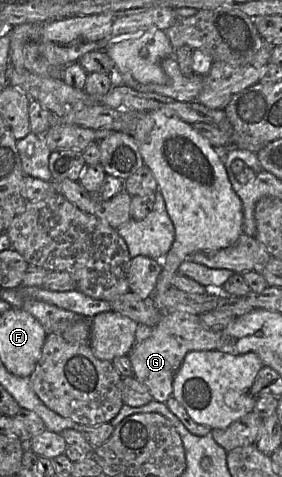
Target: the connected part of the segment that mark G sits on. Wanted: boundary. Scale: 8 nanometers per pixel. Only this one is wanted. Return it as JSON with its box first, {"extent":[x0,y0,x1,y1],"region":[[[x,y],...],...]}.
{"extent":[128,311,226,403],"region":[[[181,311],[163,312],[163,317],[143,342],[136,343],[128,357],[134,377],[146,386],[153,400],[165,403],[173,394],[173,380],[185,356],[194,351],[215,351],[226,344],[222,331],[208,330],[199,316]]]}

